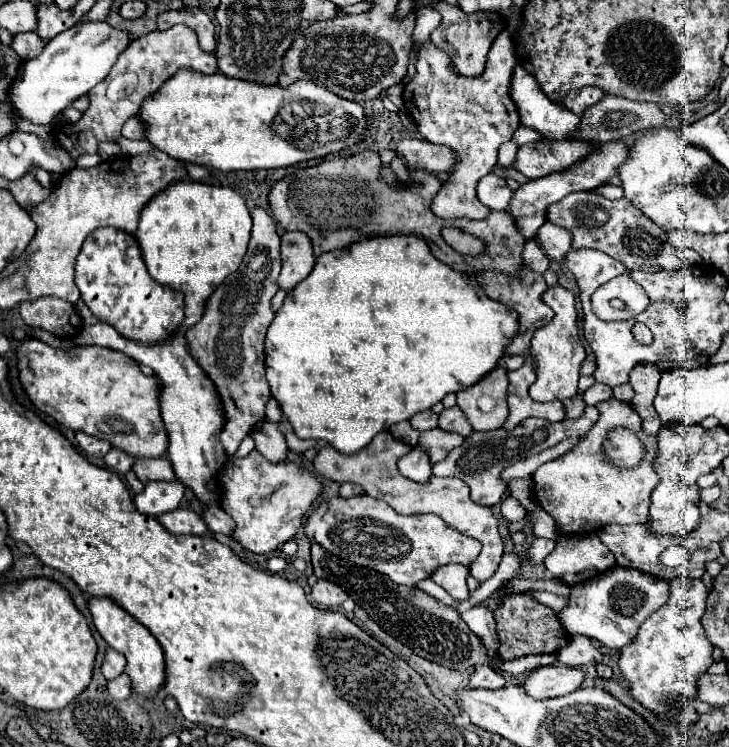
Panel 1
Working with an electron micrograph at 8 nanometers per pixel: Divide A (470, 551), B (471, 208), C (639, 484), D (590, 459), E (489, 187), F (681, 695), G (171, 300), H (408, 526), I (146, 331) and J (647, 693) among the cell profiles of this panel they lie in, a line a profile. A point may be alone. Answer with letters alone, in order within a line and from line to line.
A H
B
C D
E
F J
G I

